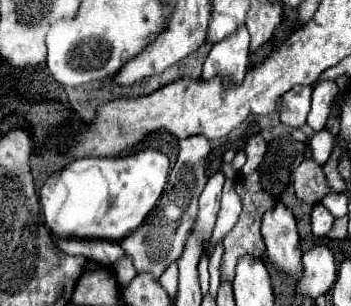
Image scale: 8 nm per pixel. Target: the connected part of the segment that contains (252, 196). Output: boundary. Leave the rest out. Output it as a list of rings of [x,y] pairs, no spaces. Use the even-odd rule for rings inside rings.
[[[254,135],[246,141],[244,145],[244,153],[246,153],[246,165],[240,169],[238,177],[236,177],[236,193],[240,195],[242,199],[242,215],[240,215],[240,221],[238,225],[230,231],[230,235],[224,239],[224,255],[222,255],[222,263],[220,263],[220,277],[228,283],[234,281],[234,267],[236,267],[236,261],[242,257],[242,255],[252,255],[252,257],[262,257],[266,247],[264,247],[264,239],[262,239],[262,233],[260,233],[260,223],[262,223],[262,217],[268,209],[274,209],[274,205],[278,203],[278,199],[274,199],[272,195],[268,195],[262,185],[260,185],[260,173],[258,173],[258,167],[264,159],[264,153],[266,153],[266,141],[262,139],[262,135]]]

